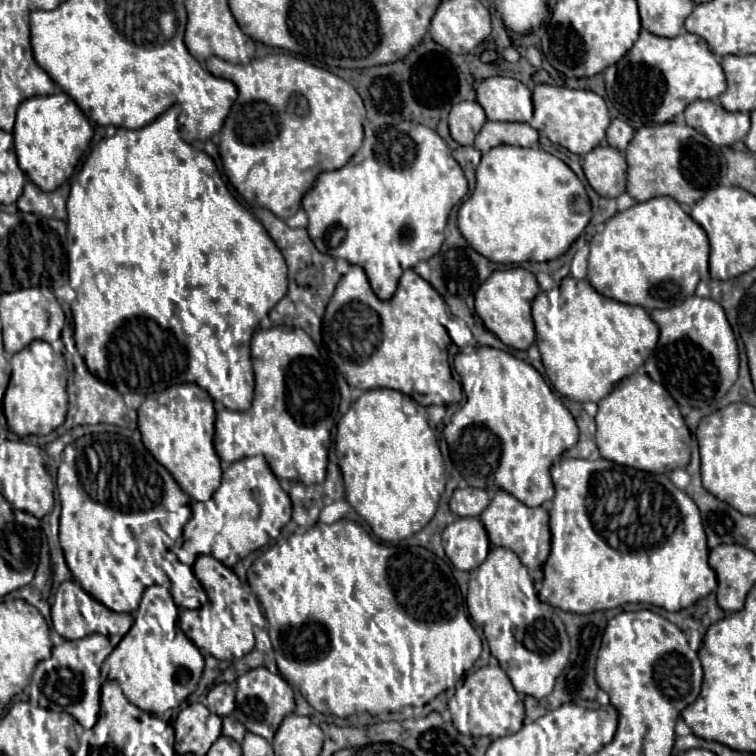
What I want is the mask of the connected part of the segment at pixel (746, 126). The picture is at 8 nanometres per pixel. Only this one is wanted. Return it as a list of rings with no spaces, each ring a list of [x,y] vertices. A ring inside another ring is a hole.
[[[696,100],[684,110],[686,124],[704,134],[716,146],[730,146],[750,130],[750,116],[746,112],[728,112],[714,100]]]

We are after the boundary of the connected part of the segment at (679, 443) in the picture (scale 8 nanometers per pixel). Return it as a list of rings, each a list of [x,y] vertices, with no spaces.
[[[642,370],[620,380],[618,386],[598,402],[596,444],[602,458],[652,474],[686,468],[690,462],[690,430],[684,424],[678,404],[664,386],[652,382]]]

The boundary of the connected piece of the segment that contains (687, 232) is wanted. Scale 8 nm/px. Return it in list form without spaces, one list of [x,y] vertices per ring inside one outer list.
[[[658,196],[632,208],[614,214],[606,224],[604,230],[598,232],[590,240],[590,256],[588,256],[588,282],[606,298],[624,302],[624,304],[638,304],[646,310],[654,308],[672,308],[682,304],[688,296],[694,294],[696,284],[702,278],[700,270],[709,270],[709,241],[708,236],[698,222],[694,222],[680,204],[670,196]]]

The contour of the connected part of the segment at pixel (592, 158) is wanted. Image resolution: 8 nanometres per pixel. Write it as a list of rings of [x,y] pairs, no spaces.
[[[598,146],[584,156],[582,168],[590,186],[600,196],[618,198],[626,192],[626,160],[620,150]]]

